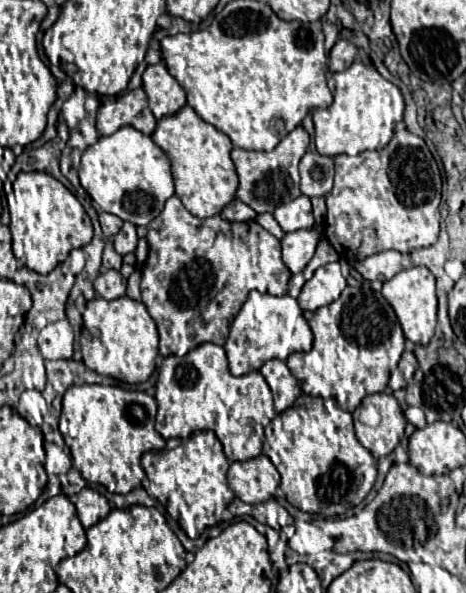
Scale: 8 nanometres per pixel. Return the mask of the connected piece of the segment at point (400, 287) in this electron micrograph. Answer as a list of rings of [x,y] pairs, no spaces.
[[[411,266],[395,274],[391,280],[383,284],[383,296],[393,306],[407,340],[411,340],[413,344],[427,344],[433,338],[437,324],[435,276],[425,266]]]

